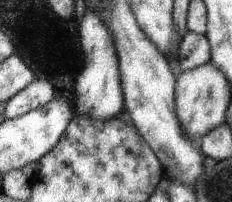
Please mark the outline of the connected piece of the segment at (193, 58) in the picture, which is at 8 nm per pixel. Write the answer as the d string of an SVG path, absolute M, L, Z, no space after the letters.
M187 30L178 51L179 70L190 70L211 61L211 45L205 35Z

